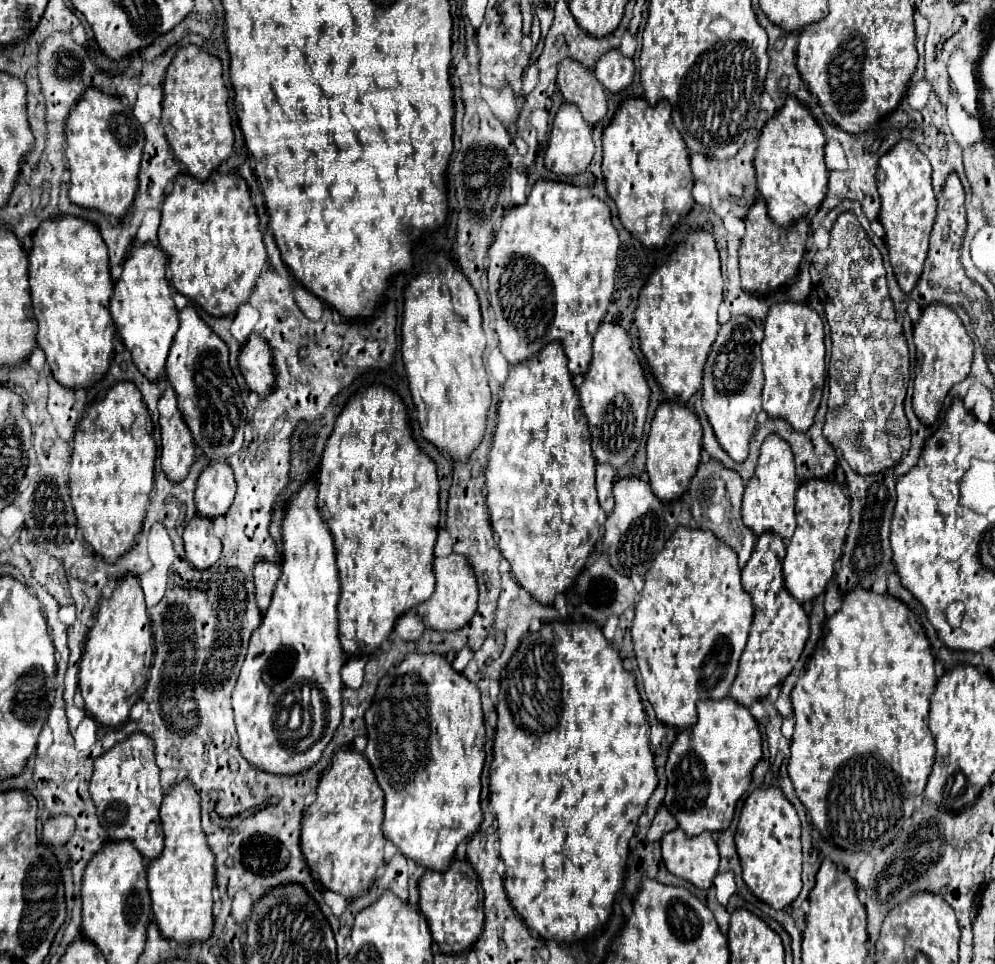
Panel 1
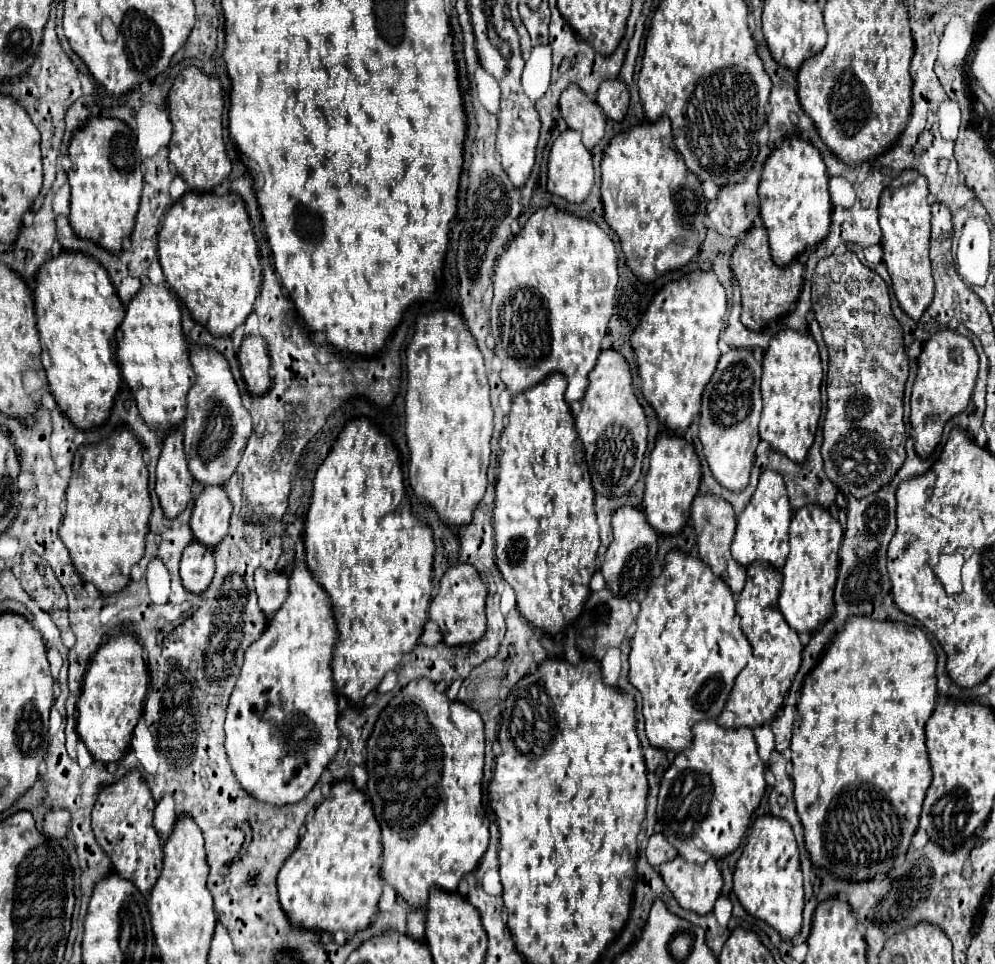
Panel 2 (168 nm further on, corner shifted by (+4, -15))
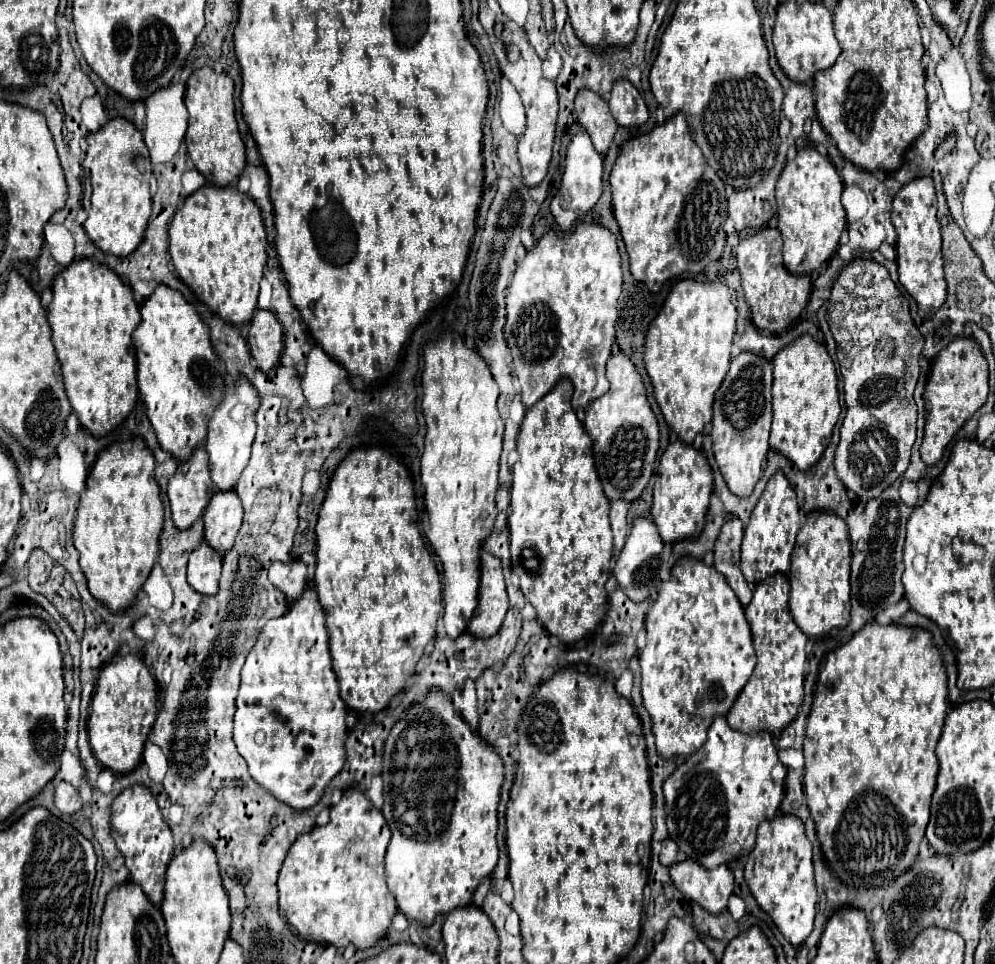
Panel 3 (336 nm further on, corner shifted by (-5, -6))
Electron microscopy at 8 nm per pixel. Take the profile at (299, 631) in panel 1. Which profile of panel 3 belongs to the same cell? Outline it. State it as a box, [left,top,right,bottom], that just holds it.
[234,586,348,810]

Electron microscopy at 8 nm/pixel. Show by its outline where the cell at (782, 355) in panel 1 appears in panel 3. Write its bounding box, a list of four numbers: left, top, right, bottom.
[770,334,840,470]

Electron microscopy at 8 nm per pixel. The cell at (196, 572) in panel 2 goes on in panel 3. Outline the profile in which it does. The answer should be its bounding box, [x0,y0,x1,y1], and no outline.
[188,542,222,594]

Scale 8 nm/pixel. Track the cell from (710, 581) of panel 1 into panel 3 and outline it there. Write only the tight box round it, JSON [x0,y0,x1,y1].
[638,556,756,756]

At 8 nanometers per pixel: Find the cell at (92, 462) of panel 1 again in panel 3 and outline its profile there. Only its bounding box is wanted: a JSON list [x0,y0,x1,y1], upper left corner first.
[74,437,164,610]

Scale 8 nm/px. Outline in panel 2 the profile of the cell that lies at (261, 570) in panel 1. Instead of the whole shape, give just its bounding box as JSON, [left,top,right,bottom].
[255,571,289,617]

